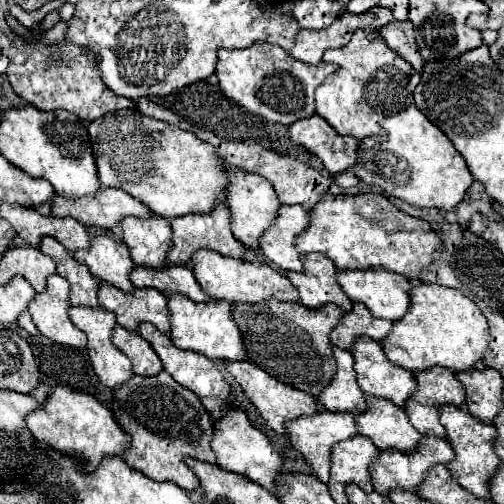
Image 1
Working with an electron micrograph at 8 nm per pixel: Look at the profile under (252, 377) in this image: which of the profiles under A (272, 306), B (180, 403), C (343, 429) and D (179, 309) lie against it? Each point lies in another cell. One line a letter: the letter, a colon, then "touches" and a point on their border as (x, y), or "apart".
A: touches (280, 380)
B: apart
C: touches (296, 418)
D: touches (235, 360)

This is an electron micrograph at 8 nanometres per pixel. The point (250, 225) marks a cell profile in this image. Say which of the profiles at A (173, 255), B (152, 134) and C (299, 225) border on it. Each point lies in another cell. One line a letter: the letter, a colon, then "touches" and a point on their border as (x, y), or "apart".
A: touches (231, 227)
B: touches (227, 184)
C: touches (268, 226)

